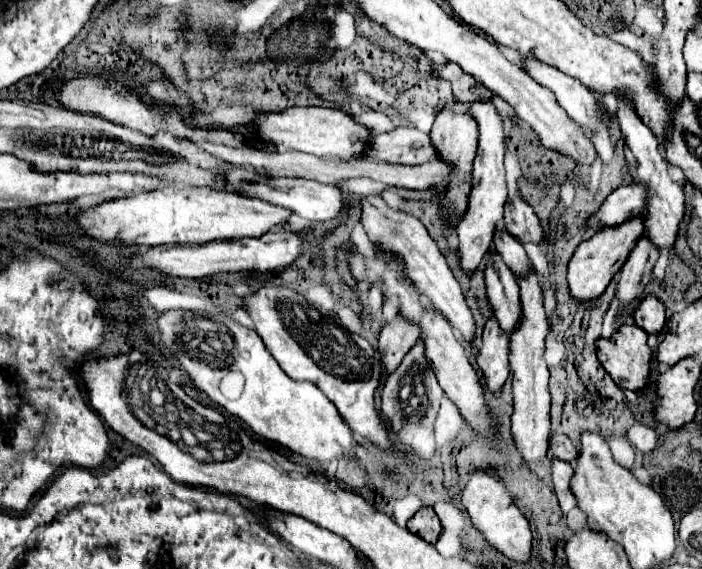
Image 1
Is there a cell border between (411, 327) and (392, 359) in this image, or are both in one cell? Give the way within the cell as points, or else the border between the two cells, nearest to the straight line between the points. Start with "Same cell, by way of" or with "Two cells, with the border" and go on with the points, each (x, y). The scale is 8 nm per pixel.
Same cell, by way of (395, 360)

